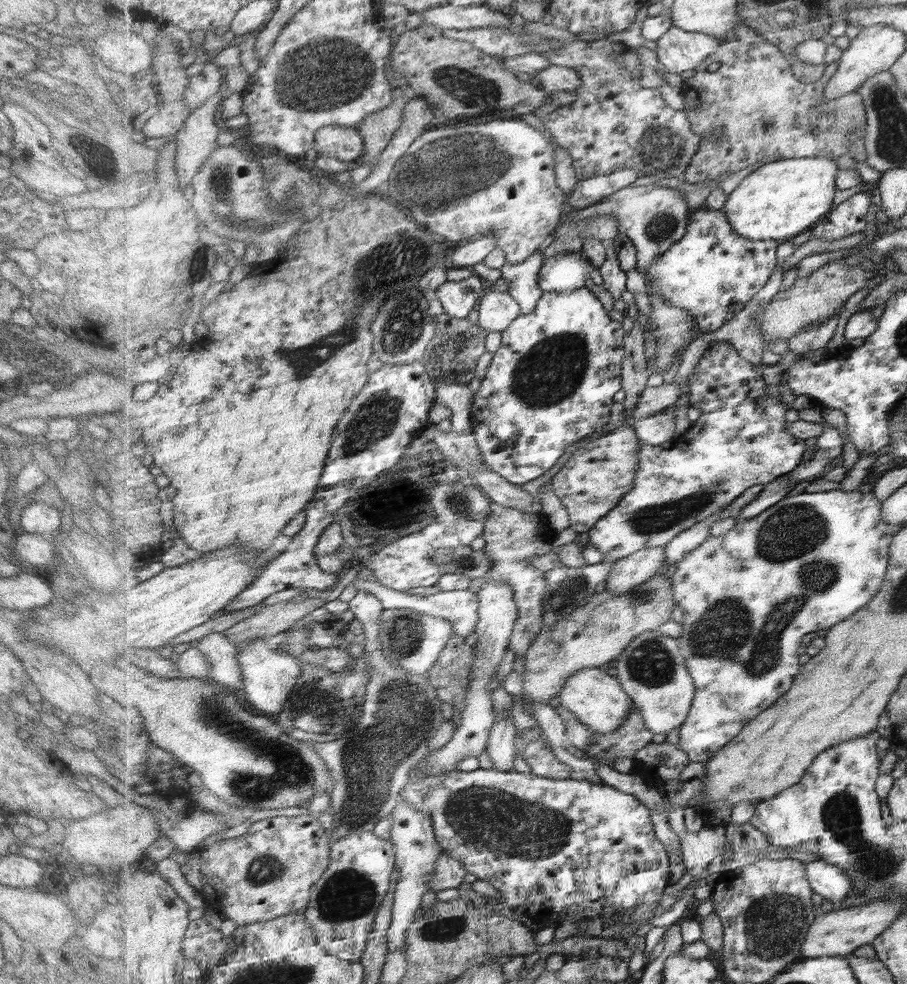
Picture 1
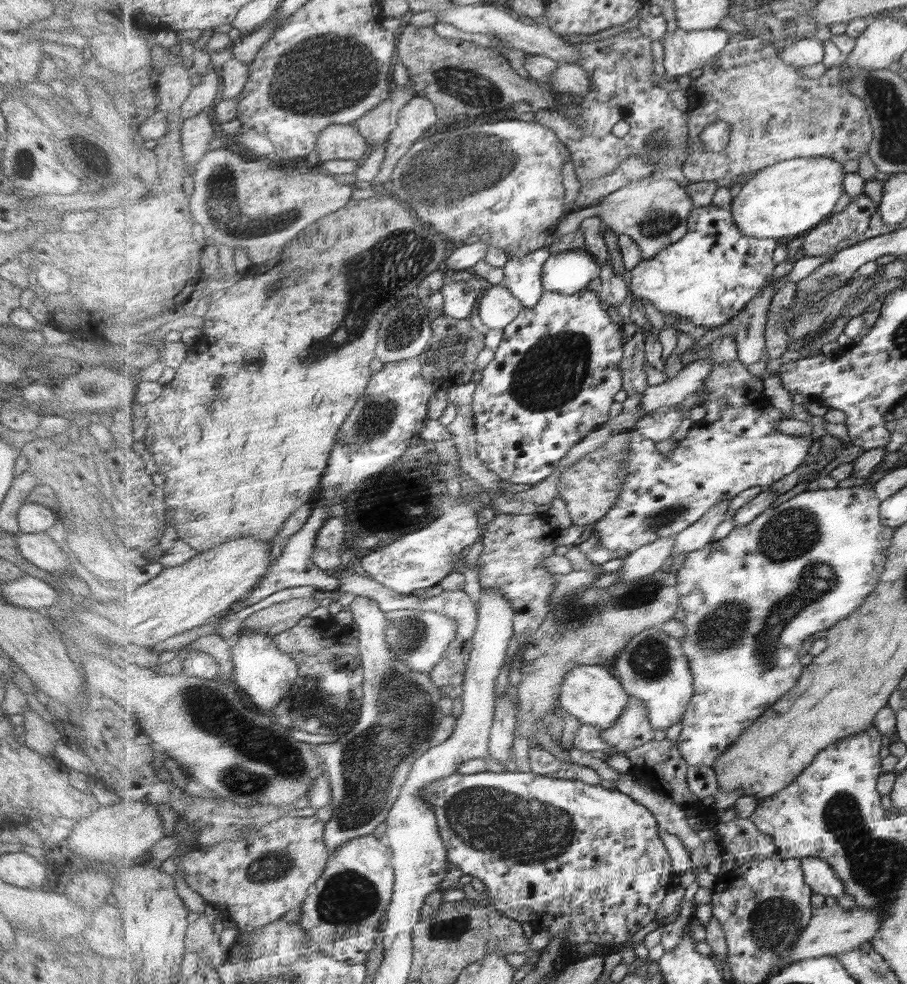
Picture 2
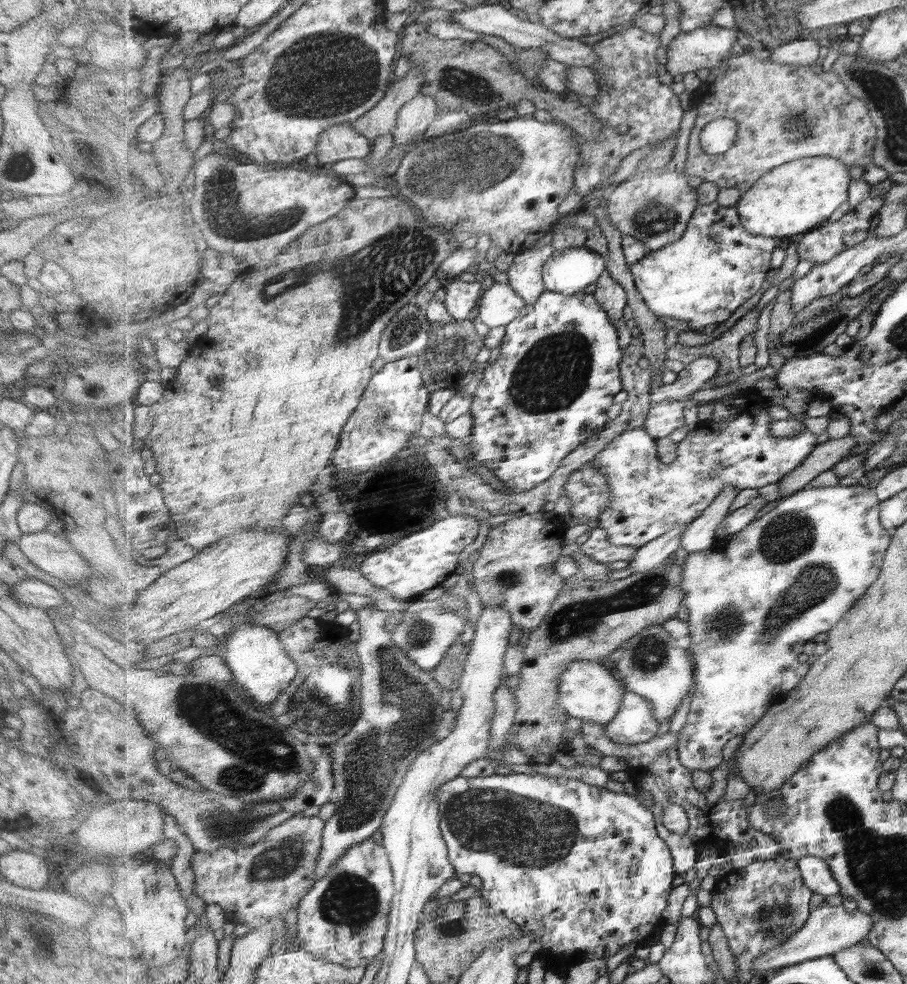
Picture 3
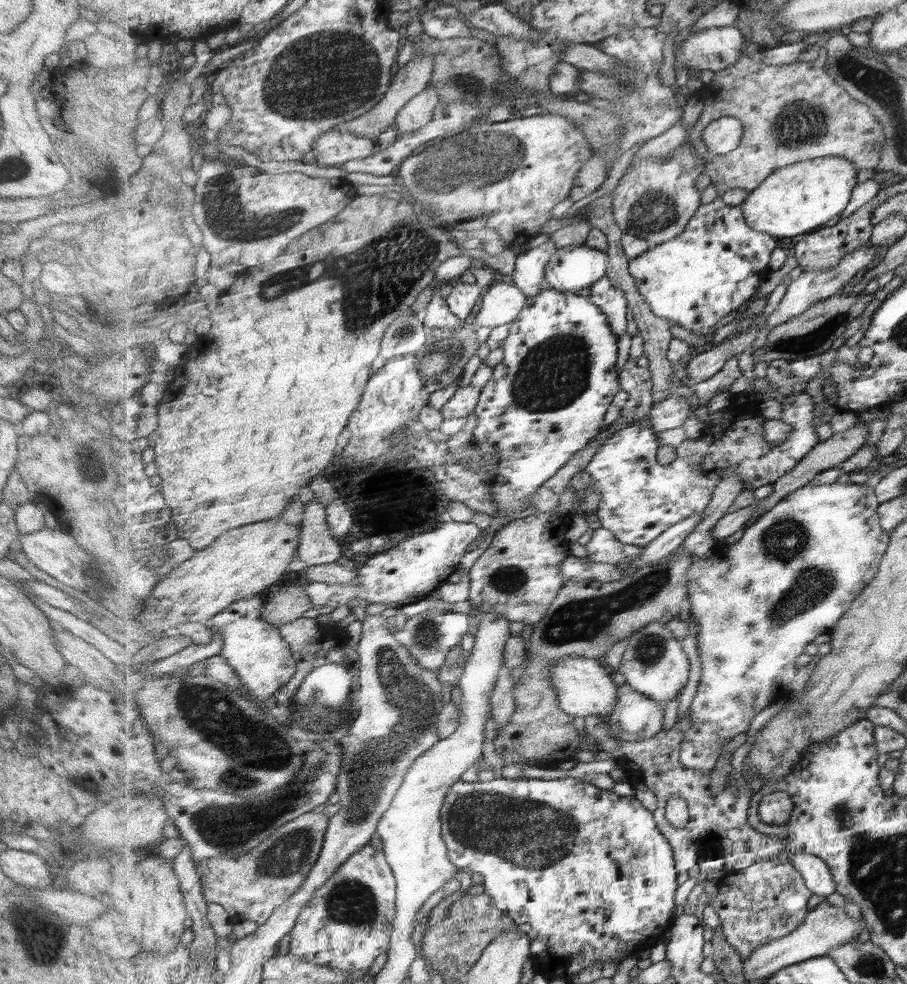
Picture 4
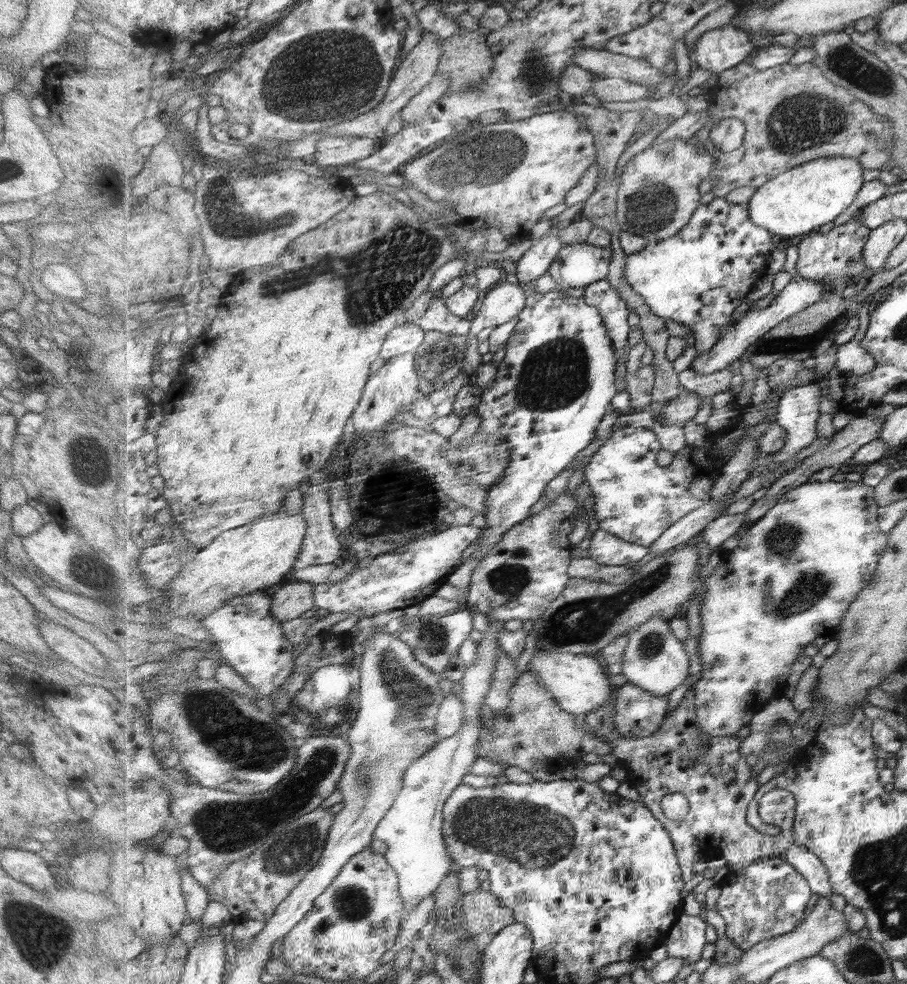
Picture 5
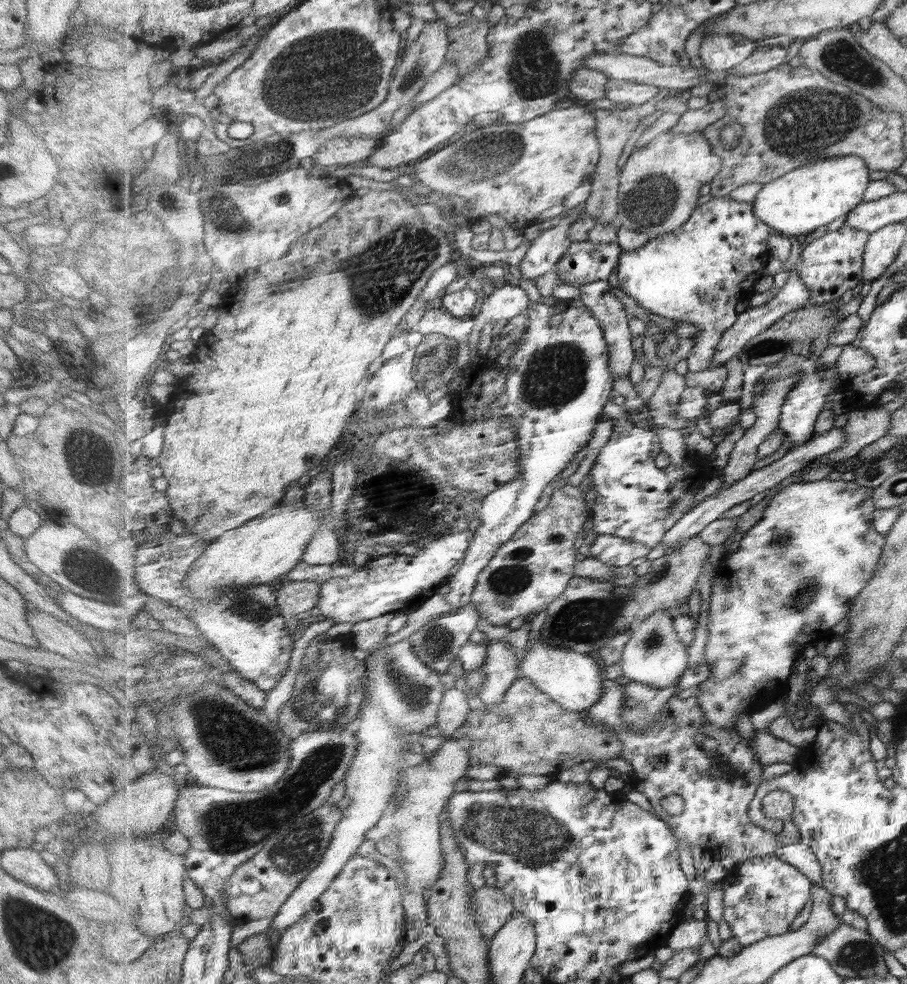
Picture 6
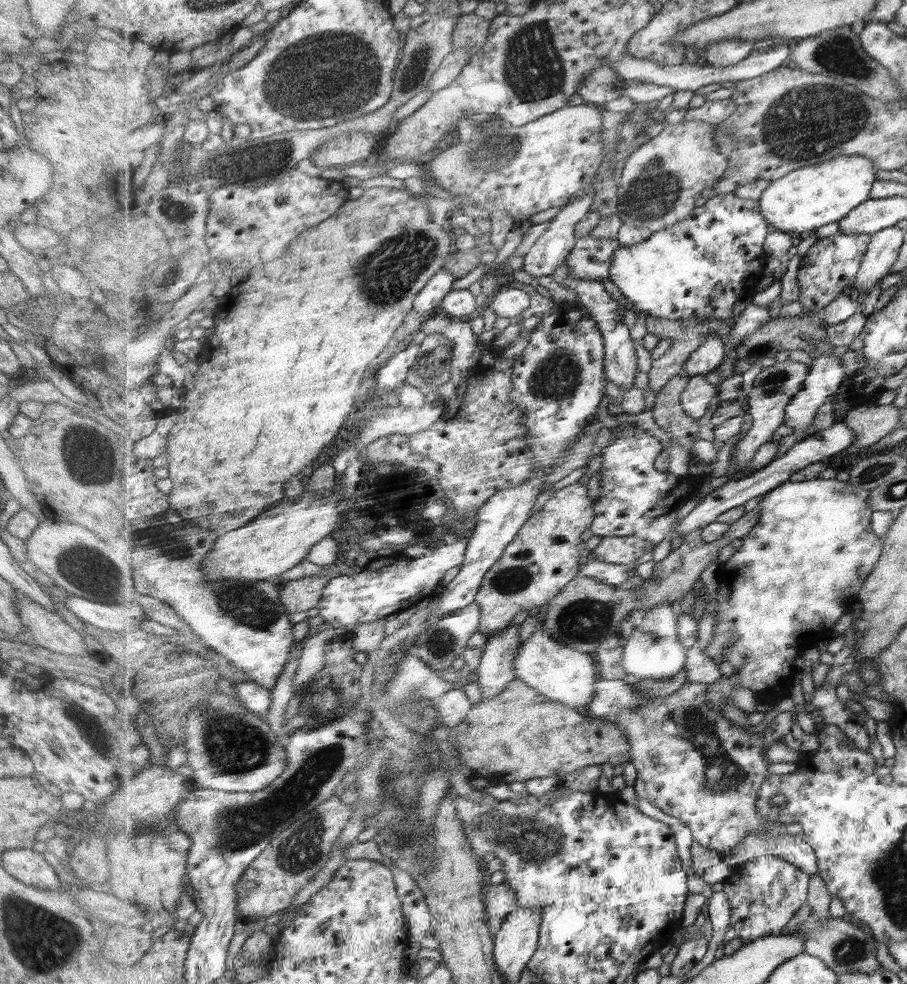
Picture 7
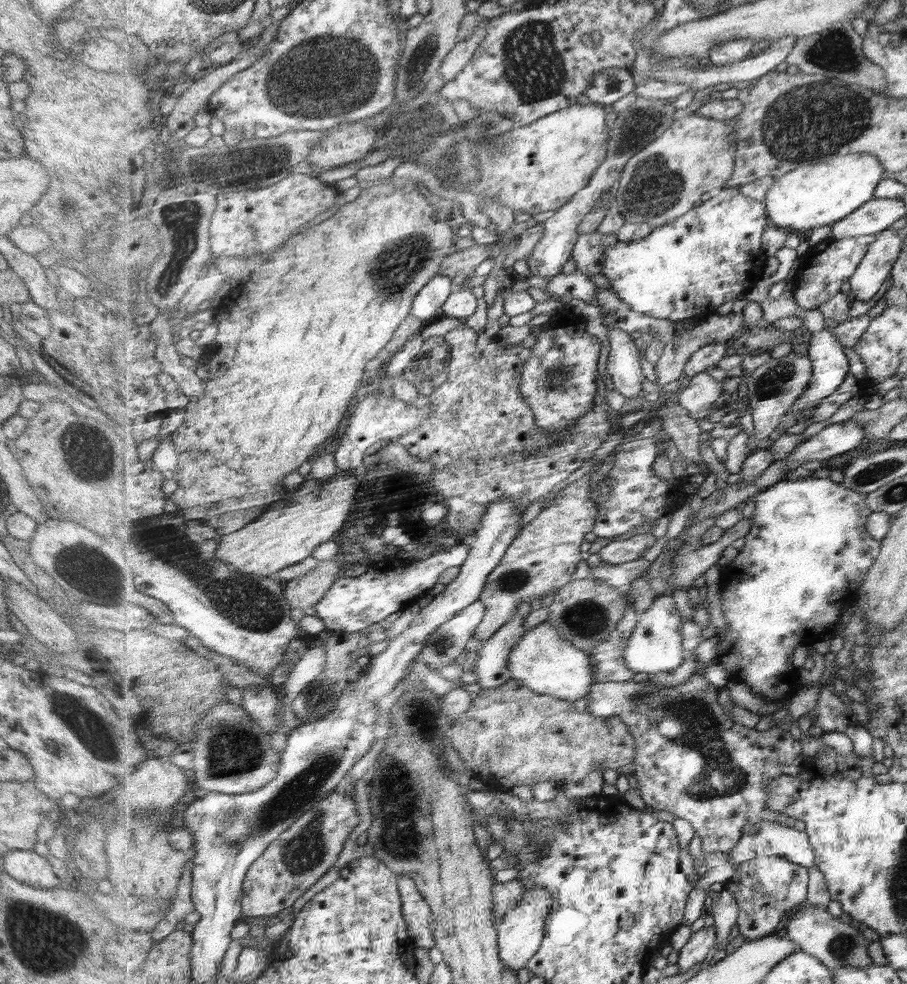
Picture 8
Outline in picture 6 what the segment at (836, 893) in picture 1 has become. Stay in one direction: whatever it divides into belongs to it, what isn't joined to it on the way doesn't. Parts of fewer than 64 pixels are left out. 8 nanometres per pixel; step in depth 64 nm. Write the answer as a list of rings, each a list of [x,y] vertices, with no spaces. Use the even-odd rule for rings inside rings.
[[[799,842],[789,846],[780,846],[775,855],[782,858],[785,862],[795,865],[799,871],[802,871],[803,874],[809,877],[814,886],[823,886],[821,861],[809,845]]]

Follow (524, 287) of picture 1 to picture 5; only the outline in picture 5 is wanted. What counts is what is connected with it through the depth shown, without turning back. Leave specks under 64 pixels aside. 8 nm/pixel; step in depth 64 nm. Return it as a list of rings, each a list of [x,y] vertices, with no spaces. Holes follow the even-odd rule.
[[[562,225],[553,226],[551,231],[543,235],[541,239],[533,242],[530,249],[516,263],[516,277],[519,286],[523,283],[535,284],[537,278],[549,273],[551,264],[562,252],[562,248],[567,245],[561,242],[558,232]]]

